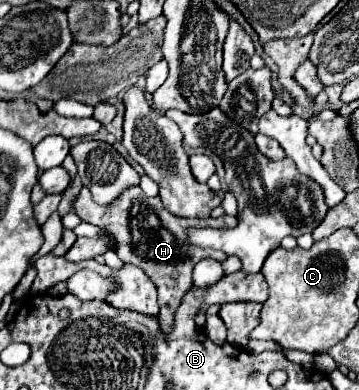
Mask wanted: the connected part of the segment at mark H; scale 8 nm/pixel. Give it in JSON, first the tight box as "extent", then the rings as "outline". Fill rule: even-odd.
{"extent":[76,185,236,331],"outline":[[[138,185],[124,189],[112,203],[98,205],[92,199],[92,193],[82,187],[76,199],[76,213],[82,221],[90,221],[96,225],[104,225],[116,239],[116,255],[124,263],[132,263],[140,267],[158,289],[158,305],[160,305],[160,323],[164,331],[168,331],[168,323],[172,323],[174,311],[180,305],[184,291],[192,287],[192,269],[204,257],[214,257],[224,261],[226,255],[222,251],[194,251],[184,243],[184,227],[234,227],[236,217],[222,215],[218,219],[188,219],[170,215],[160,197],[146,197]]]}

